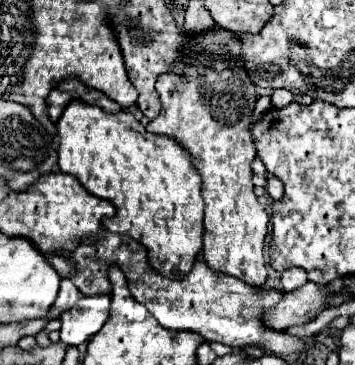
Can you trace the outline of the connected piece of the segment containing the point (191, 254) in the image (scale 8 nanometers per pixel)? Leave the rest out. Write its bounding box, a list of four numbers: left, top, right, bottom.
[58,100,204,278]

